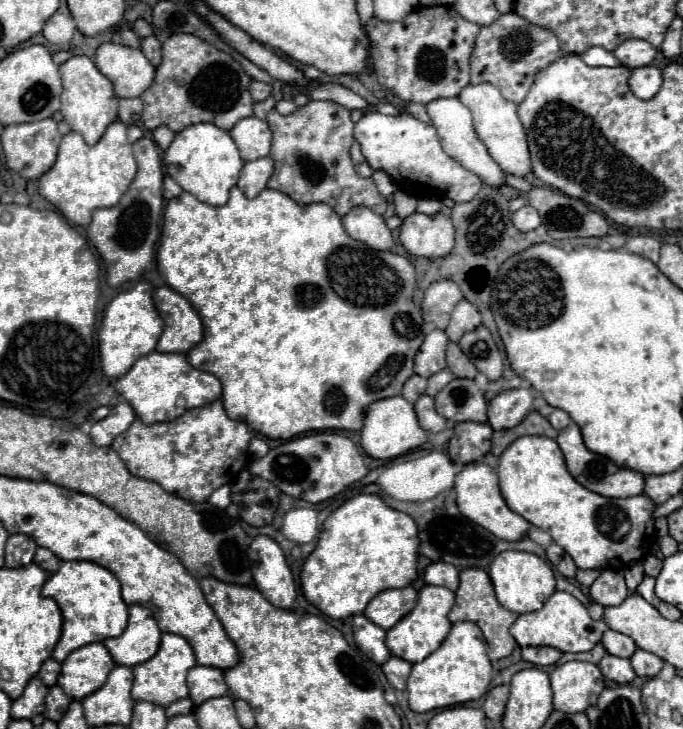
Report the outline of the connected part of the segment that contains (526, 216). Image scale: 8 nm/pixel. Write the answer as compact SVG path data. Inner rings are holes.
M529 204L519 208L515 214L513 214L513 224L517 230L521 232L529 232L529 230L535 230L539 224L541 224L541 216L539 212L535 212L535 208L531 208Z

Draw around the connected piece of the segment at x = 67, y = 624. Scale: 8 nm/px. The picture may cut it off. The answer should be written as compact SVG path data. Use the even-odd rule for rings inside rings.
M61 562L59 570L47 578L41 592L53 598L63 614L63 632L53 650L53 658L59 662L85 644L119 636L127 626L127 604L121 598L119 580L107 568L93 562Z

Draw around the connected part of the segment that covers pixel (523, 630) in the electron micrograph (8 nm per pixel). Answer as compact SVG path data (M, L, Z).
M553 592L545 606L537 612L521 614L511 626L511 634L519 646L551 646L559 652L587 652L603 638L607 630L603 620L591 620L587 608L567 592Z

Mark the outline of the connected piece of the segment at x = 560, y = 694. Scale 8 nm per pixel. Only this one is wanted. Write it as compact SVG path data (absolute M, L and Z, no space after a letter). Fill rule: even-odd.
M567 662L551 672L553 706L559 712L585 712L605 688L601 670L591 662Z

